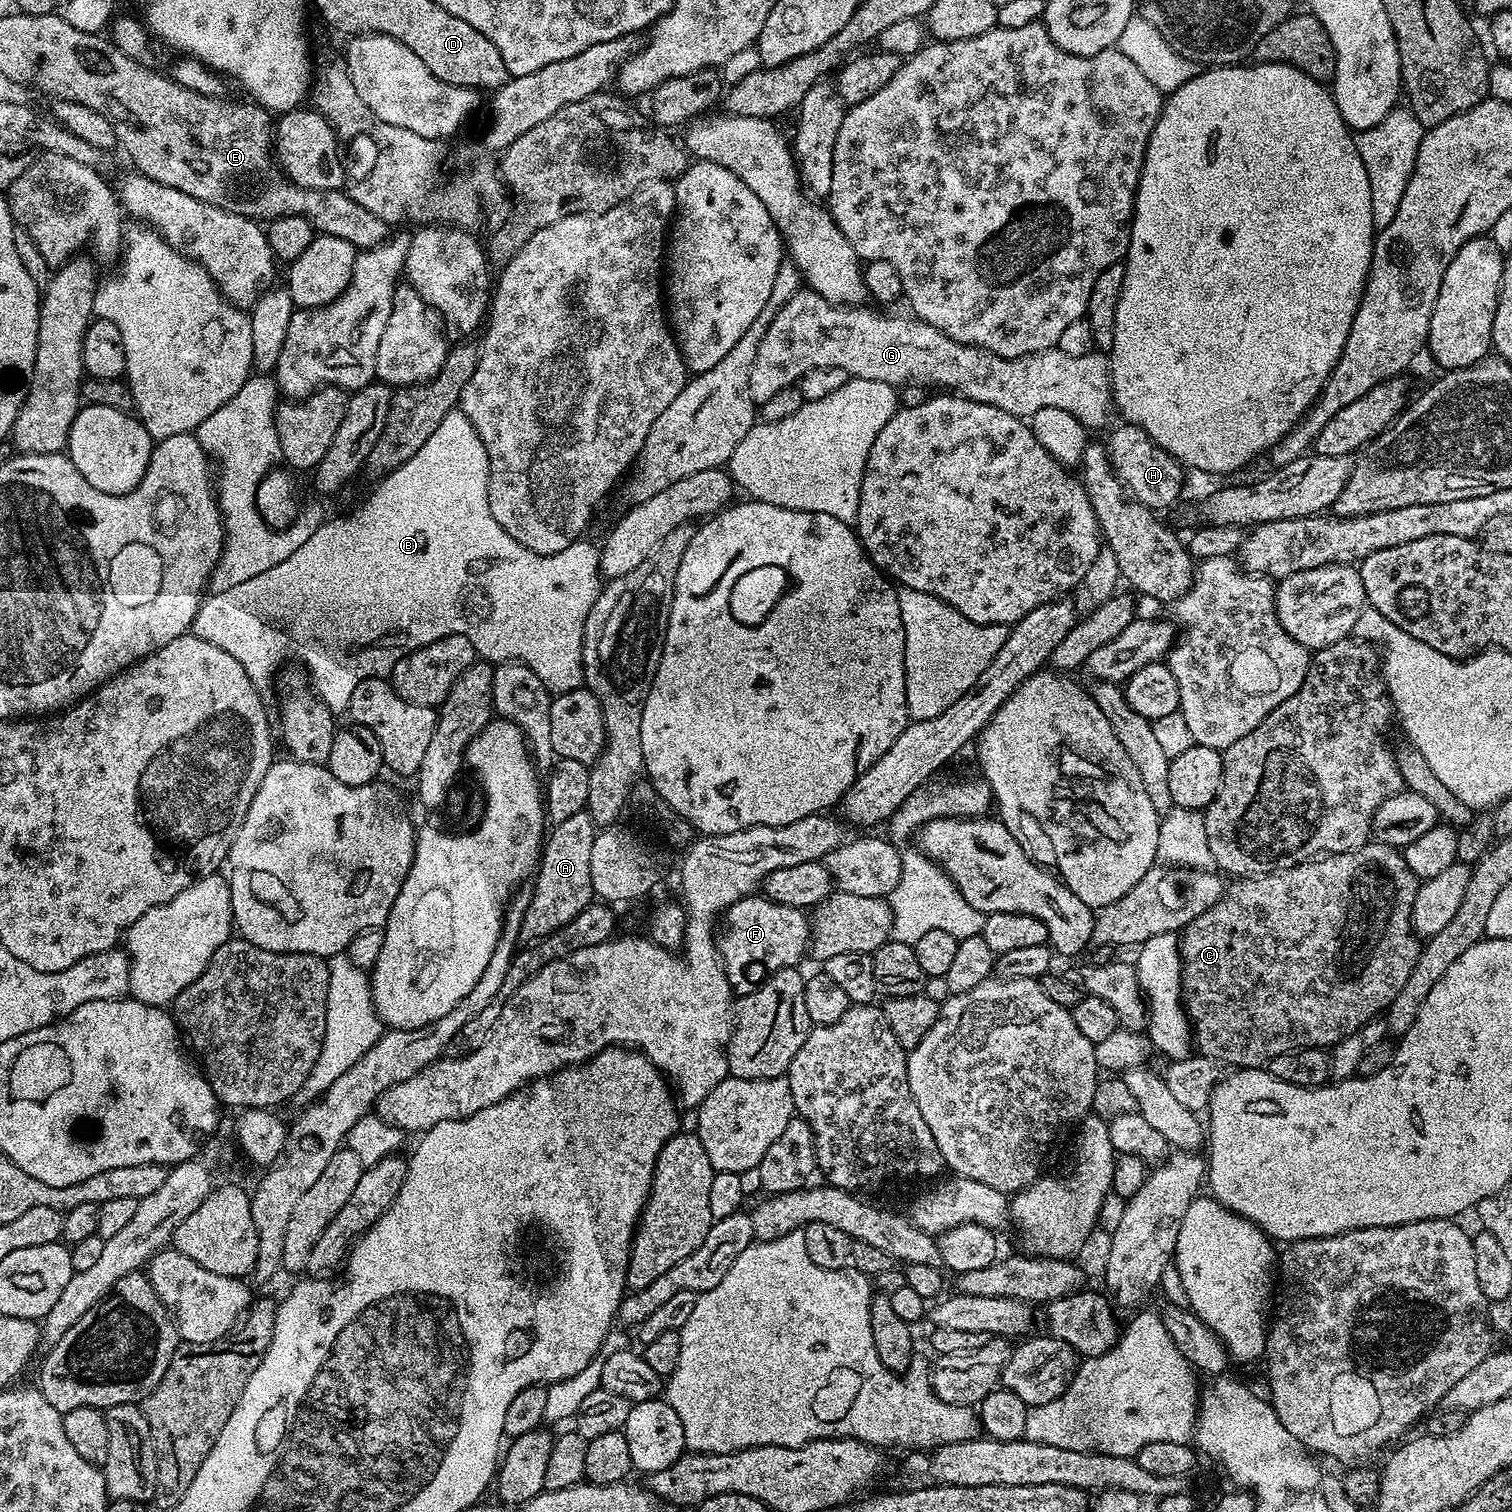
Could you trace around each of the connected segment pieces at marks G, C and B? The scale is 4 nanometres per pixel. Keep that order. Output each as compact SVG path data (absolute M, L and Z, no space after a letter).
M801 290L780 307L758 346L754 366L750 370L750 394L753 402L758 406L765 404L767 400L774 398L774 394L778 394L778 390L793 387L807 372L818 366L838 366L846 370L849 377L870 378L893 386L908 384L911 380L916 384L937 384L940 387L937 389L955 390L968 400L993 404L998 406L998 410L1006 410L1006 414L1021 418L1030 418L1038 410L1061 408L1074 414L1074 418L1078 418L1088 430L1107 429L1113 423L1110 360L1099 350L1082 354L1082 358L1070 358L1070 354L1062 354L1059 348L1054 347L1047 348L1045 352L1035 352L1033 356L1007 360L984 348L960 344L922 320L883 316L880 312L871 312L868 306L831 304L826 298L822 298L822 294Z
M1369 842L1361 846L1353 852L1333 852L1325 855L1323 858L1313 858L1304 861L1303 864L1296 864L1292 868L1281 868L1279 870L1269 871L1267 874L1257 874L1255 876L1245 876L1237 879L1235 882L1227 885L1225 894L1220 901L1214 906L1210 906L1202 914L1198 914L1198 918L1194 918L1182 930L1179 937L1180 942L1180 991L1184 1002L1184 1010L1188 1013L1188 1022L1192 1026L1192 1038L1194 1048L1201 1056L1209 1056L1221 1066L1231 1066L1233 1069L1242 1068L1264 1068L1274 1058L1278 1058L1278 1054L1286 1054L1286 1050L1298 1050L1299 1048L1322 1048L1331 1049L1332 1045L1338 1043L1342 1038L1346 1038L1350 1034L1354 1034L1366 1022L1377 1019L1388 1007L1394 1002L1394 998L1398 998L1398 990L1402 990L1402 986L1406 986L1406 978L1410 978L1410 970L1414 970L1414 962L1418 962L1421 941L1418 939L1412 927L1412 907L1414 906L1414 898L1416 897L1416 889L1418 881L1416 876L1410 870L1410 866L1406 866L1404 861L1404 853L1399 848L1391 848L1389 844L1379 842Z
M453 410L442 418L442 423L430 438L398 470L383 477L380 484L368 496L368 501L357 512L342 520L325 519L318 530L314 530L307 542L299 550L294 550L286 562L278 562L278 566L270 566L266 574L257 574L255 578L249 578L247 582L241 582L239 586L233 586L231 590L213 592L200 604L198 614L194 618L190 629L191 635L202 638L202 642L211 642L218 646L218 650L226 650L230 658L242 662L242 670L246 670L246 678L254 687L267 690L273 687L274 677L281 671L284 659L288 656L288 643L300 651L300 660L305 664L310 683L317 696L323 700L324 705L334 714L345 711L350 702L350 694L358 687L358 682L366 682L366 678L391 677L392 668L406 654L418 650L422 646L430 646L430 642L438 642L438 638L446 638L450 634L462 634L470 638L477 657L481 661L491 662L493 665L504 664L508 661L521 661L528 665L530 670L542 680L542 685L551 694L569 692L581 687L584 682L584 667L582 666L582 642L584 641L584 627L586 618L594 606L602 587L602 573L600 570L600 550L594 543L587 544L587 539L576 540L566 550L562 550L553 556L534 554L534 550L526 550L522 542L514 542L498 522L494 522L494 514L490 514L490 498L488 497L488 459L486 458L486 446L482 446L482 438L478 438L478 430L466 418L466 414L459 410Z

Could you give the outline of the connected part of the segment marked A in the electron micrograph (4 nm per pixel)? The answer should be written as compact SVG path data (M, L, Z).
M587 810L551 825L530 884L532 897L530 906L526 906L526 916L522 918L521 941L546 939L550 934L554 934L554 930L566 926L570 918L578 918L578 914L582 914L582 910L586 910L586 906L593 903L590 852L597 833L596 824Z

